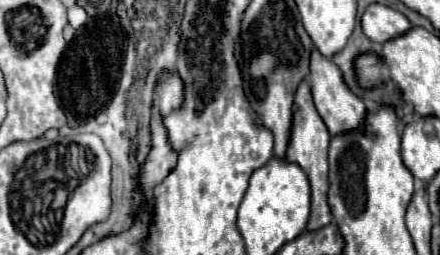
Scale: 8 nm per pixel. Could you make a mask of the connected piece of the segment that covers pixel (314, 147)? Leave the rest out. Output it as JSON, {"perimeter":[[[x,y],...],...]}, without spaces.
{"perimeter":[[[300,82],[296,96],[294,96],[294,106],[292,106],[292,126],[290,126],[290,142],[288,142],[288,150],[286,150],[286,160],[298,164],[310,180],[312,212],[310,212],[310,220],[308,220],[308,230],[320,230],[332,222],[332,214],[330,214],[330,208],[326,202],[328,142],[330,142],[330,132],[328,132],[324,120],[320,118],[320,114],[316,112],[316,106],[312,102],[312,94],[310,94],[310,86],[308,86],[308,82]]]}

